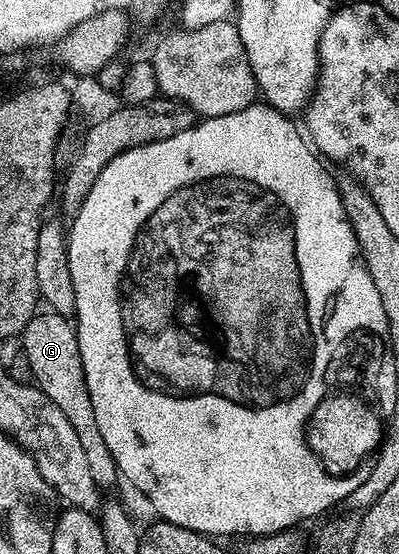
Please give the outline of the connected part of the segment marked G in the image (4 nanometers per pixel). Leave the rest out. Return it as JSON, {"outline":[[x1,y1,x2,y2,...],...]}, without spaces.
{"outline":[[41,311,28,321,27,327,19,339,21,353,29,360,34,384,59,407,75,430,88,460,90,474,97,488,106,491,119,482,117,464,111,458,107,443,95,423,95,409,92,406,90,392,87,389,86,375,83,374,82,355,76,326,70,318,52,311]]}

